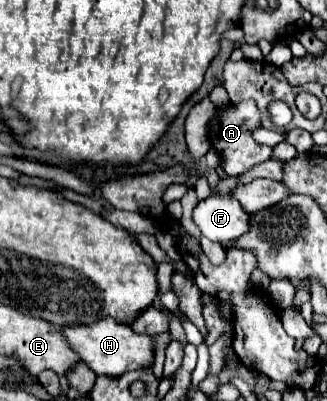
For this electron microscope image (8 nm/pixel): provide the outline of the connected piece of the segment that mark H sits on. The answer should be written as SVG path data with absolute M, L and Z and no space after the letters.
M104 318L94 322L92 326L68 326L62 330L70 346L80 354L84 364L92 368L96 374L104 376L122 376L132 370L140 368L150 368L156 358L156 340L148 334L138 334L134 332L128 324L118 324L112 318Z

